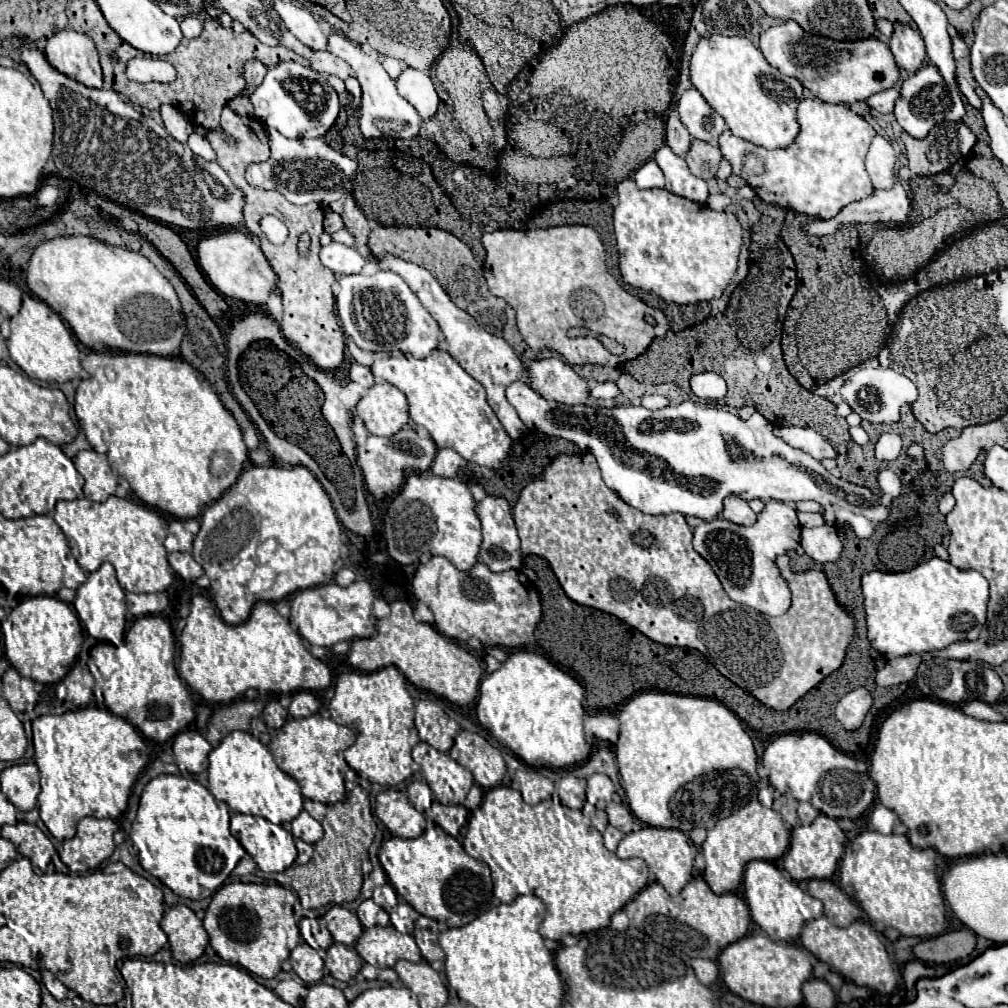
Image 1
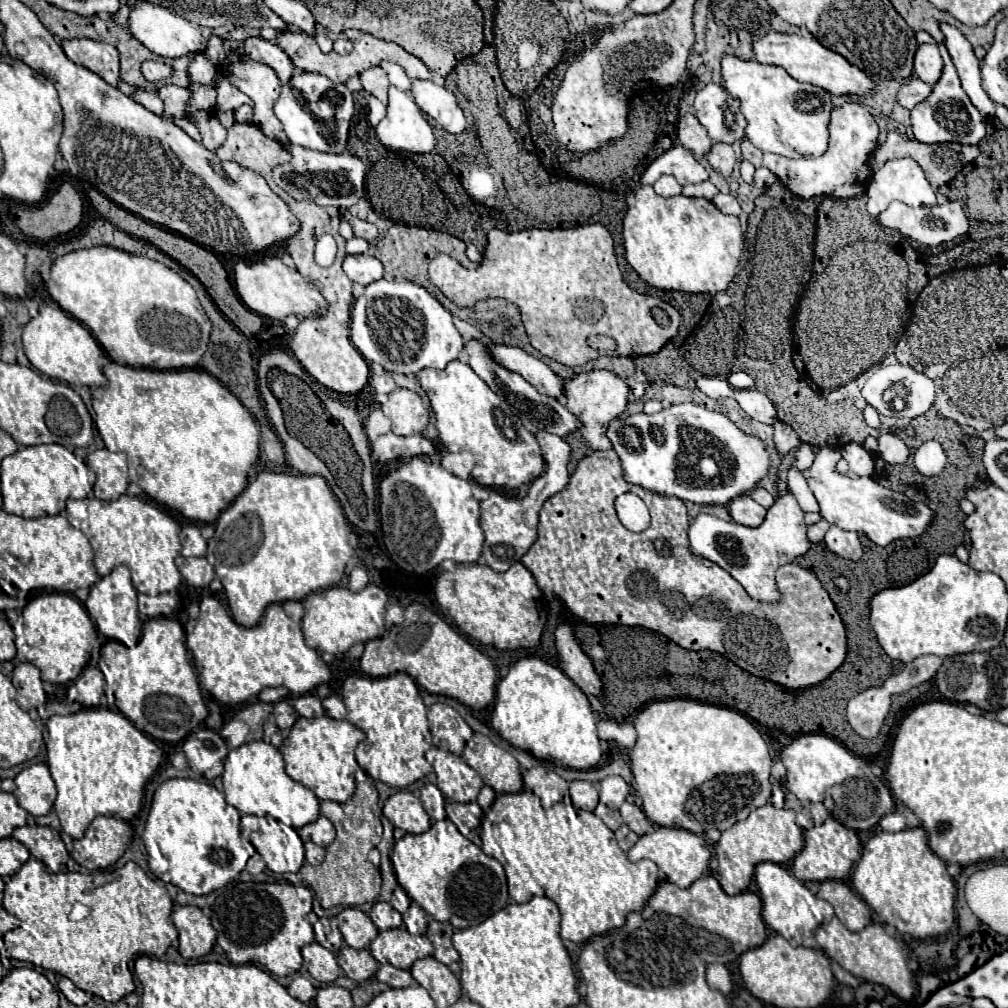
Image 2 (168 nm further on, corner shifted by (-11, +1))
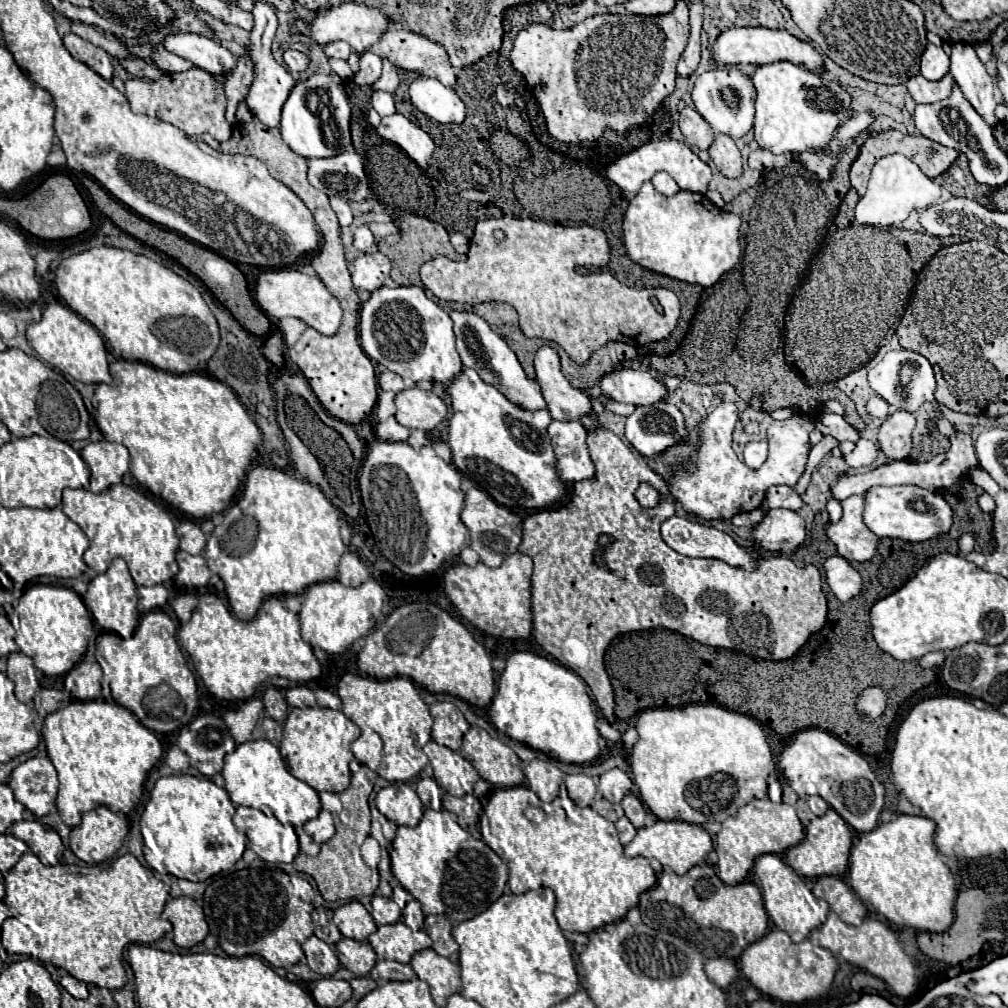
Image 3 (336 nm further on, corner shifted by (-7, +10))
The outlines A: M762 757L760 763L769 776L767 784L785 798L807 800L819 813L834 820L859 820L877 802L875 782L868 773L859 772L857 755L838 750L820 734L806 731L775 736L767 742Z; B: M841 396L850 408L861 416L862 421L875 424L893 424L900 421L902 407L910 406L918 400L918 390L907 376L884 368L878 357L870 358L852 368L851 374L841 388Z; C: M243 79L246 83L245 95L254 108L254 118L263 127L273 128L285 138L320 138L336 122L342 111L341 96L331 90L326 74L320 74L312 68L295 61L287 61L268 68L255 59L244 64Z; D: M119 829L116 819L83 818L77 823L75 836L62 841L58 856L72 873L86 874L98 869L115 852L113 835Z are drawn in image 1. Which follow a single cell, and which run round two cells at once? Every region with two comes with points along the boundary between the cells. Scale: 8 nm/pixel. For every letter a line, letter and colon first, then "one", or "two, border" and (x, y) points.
A: one
B: one
C: two, border (268, 68), (263, 79), (249, 96)
D: one

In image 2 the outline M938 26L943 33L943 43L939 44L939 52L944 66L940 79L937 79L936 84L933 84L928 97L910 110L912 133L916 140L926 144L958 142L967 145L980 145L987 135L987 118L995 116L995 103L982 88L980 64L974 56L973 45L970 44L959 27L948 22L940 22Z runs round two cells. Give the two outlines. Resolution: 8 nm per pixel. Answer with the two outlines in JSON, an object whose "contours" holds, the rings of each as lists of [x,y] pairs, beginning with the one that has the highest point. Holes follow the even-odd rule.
{"contours":[[[[940,22],[938,26],[943,33],[943,45],[950,54],[966,95],[984,117],[995,116],[995,103],[981,85],[980,64],[974,56],[973,45],[959,27],[948,22]]],[[[943,43],[939,44],[939,52],[944,63],[940,79],[933,84],[928,97],[910,110],[912,133],[916,140],[926,144],[958,142],[967,145],[980,145],[987,135],[987,118],[976,109],[966,95],[950,54]]]]}

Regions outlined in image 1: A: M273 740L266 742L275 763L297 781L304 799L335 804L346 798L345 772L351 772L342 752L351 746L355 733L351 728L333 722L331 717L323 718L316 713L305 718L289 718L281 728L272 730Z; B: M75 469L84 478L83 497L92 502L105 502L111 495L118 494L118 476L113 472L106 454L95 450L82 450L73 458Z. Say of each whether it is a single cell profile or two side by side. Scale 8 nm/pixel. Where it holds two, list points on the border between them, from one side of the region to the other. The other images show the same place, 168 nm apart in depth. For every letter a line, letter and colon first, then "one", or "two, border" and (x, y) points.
A: one
B: one

